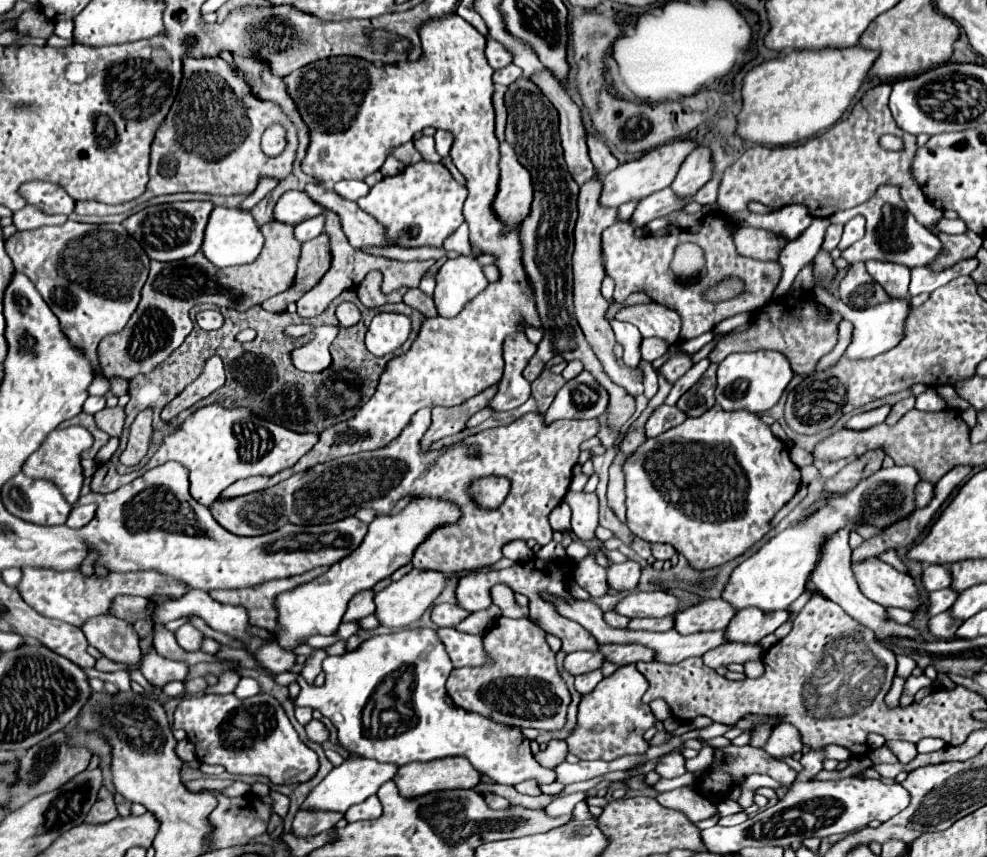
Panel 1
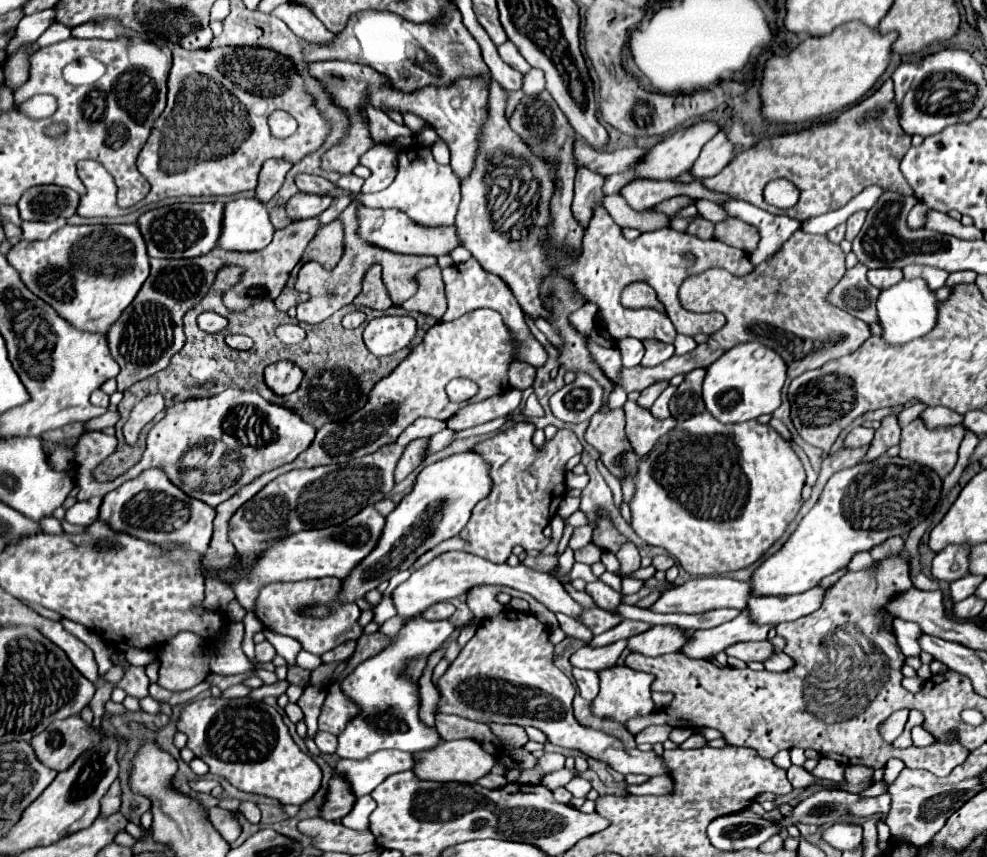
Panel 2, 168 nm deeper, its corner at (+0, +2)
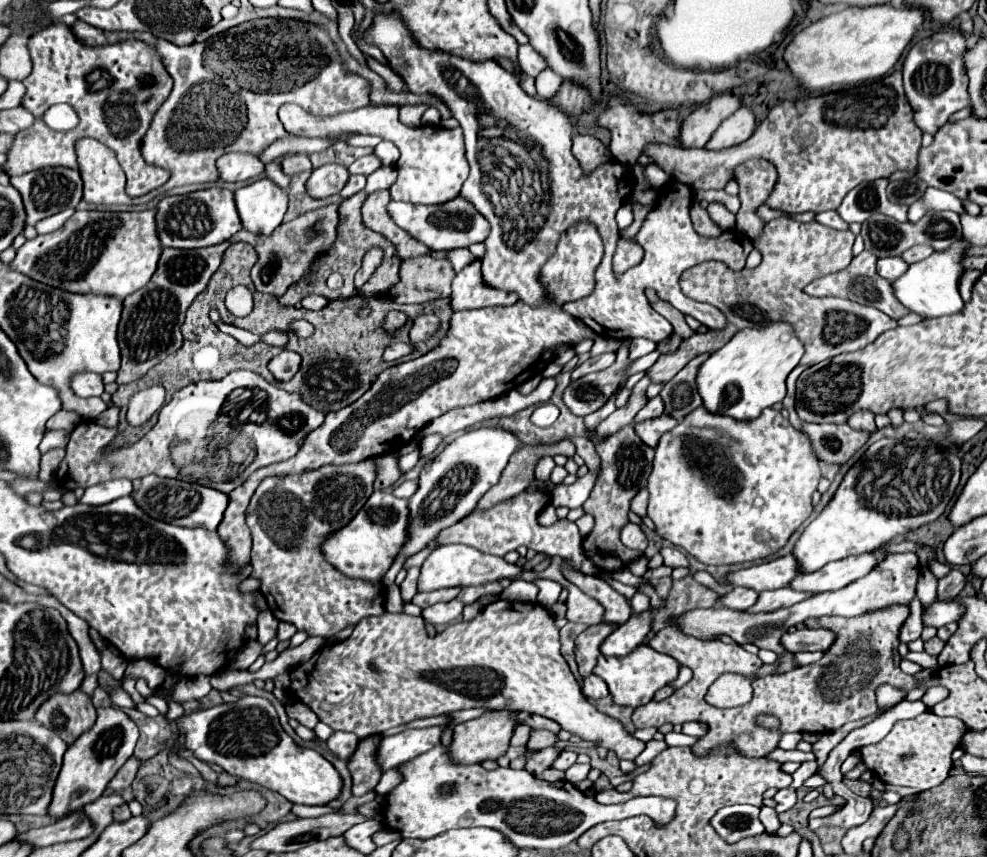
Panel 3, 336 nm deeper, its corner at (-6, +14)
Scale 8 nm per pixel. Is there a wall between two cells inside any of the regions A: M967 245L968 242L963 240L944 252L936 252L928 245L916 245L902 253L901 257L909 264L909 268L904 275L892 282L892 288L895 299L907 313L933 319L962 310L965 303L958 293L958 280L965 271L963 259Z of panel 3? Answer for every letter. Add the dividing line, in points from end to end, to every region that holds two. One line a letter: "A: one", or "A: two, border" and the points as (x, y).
A: two, border (935, 251), (925, 258), (909, 264)

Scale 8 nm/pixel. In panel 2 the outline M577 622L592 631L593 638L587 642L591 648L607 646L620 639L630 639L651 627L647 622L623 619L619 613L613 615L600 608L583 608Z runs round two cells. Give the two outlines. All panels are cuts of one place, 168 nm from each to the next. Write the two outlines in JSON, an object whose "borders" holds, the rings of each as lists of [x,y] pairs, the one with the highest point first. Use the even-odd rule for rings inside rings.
{"borders":[[[[583,608],[583,613],[577,618],[577,622],[589,628],[592,635],[597,635],[614,628],[622,619],[619,613],[613,615],[600,608]]],[[[622,619],[614,628],[602,634],[593,635],[592,640],[587,642],[587,646],[591,648],[607,646],[620,639],[630,639],[632,636],[642,634],[642,632],[649,630],[650,627],[651,625],[644,621]]]]}

